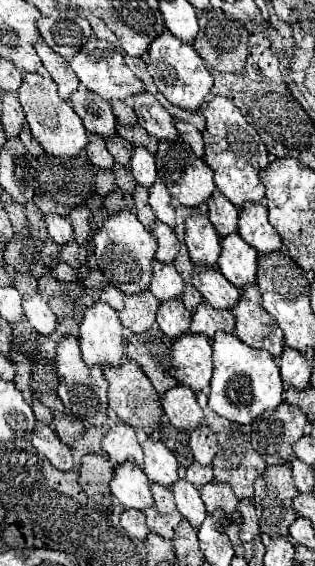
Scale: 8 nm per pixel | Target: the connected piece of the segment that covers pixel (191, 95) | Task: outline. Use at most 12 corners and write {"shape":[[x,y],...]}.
{"shape":[[169,35],[147,71],[169,103],[199,111],[213,87],[205,61]]}

